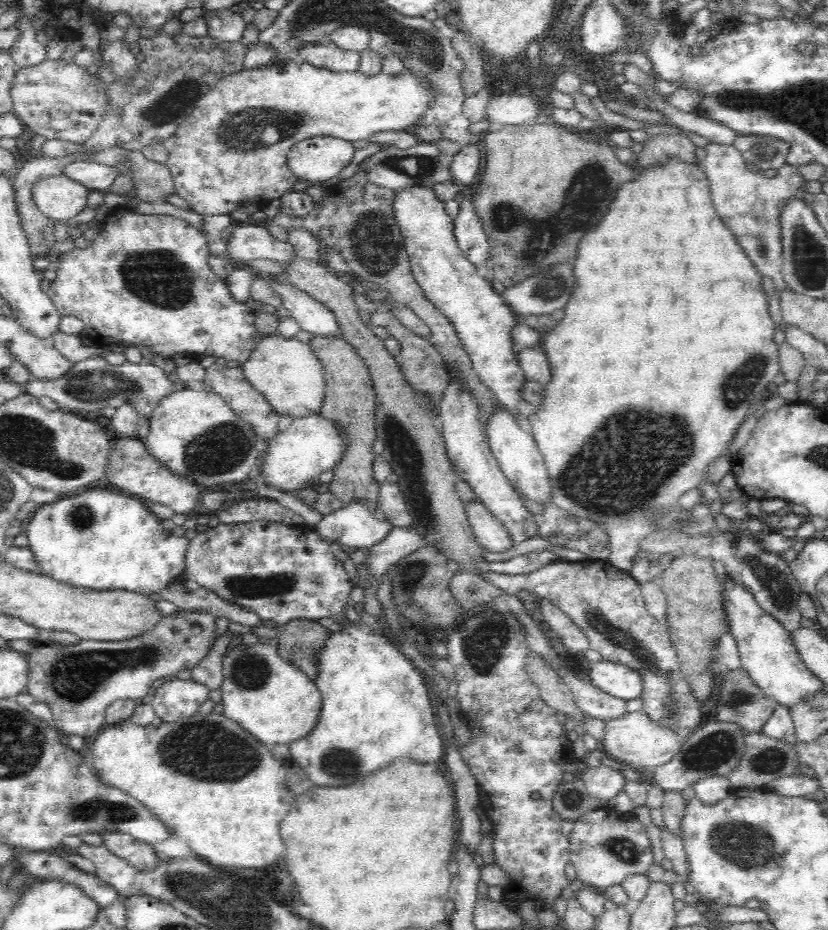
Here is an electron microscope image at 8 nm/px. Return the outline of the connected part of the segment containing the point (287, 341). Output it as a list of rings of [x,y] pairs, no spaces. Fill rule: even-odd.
[[[266,336],[258,342],[256,350],[242,368],[254,390],[266,398],[278,415],[290,416],[294,420],[321,412],[325,396],[325,377],[321,363],[309,344],[304,344],[295,337]]]

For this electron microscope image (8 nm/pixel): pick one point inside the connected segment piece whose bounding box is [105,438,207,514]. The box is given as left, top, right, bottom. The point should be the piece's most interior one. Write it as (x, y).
(131, 469)

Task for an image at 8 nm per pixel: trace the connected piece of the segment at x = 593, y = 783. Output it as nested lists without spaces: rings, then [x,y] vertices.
[[[602,764],[594,768],[581,768],[578,775],[584,783],[586,792],[604,802],[624,791],[627,781],[620,771]]]

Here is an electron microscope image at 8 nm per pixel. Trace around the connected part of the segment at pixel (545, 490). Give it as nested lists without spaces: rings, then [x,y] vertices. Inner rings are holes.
[[[500,405],[488,417],[485,425],[487,441],[491,453],[501,472],[518,494],[524,494],[528,500],[541,504],[551,502],[551,479],[545,466],[542,453],[533,435],[520,420]]]

